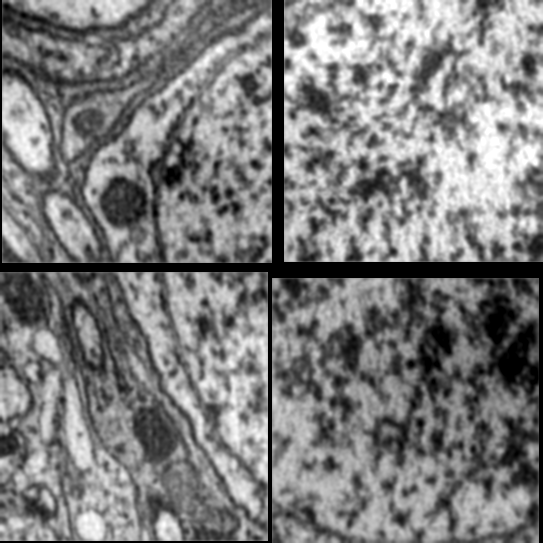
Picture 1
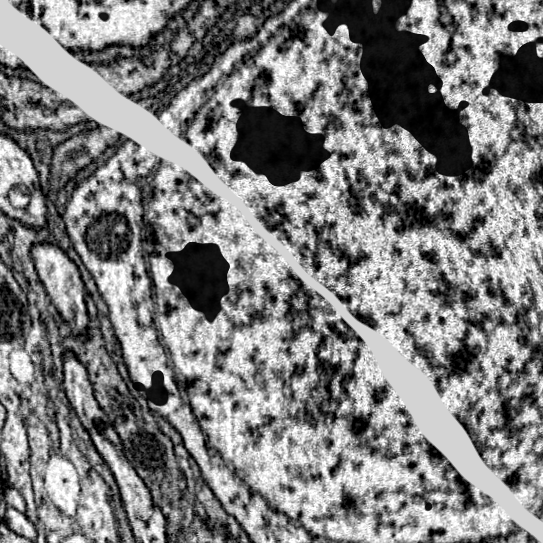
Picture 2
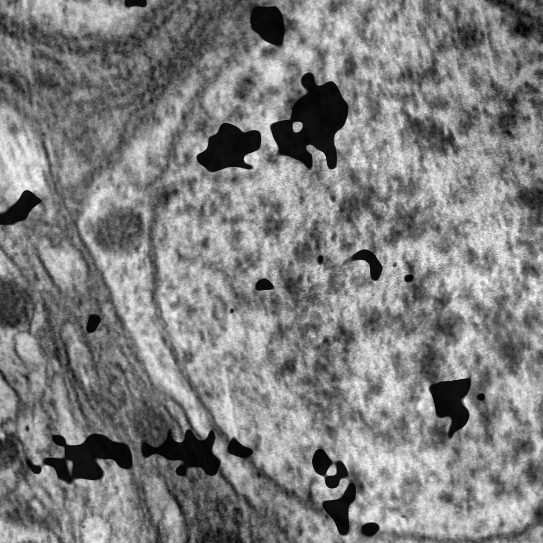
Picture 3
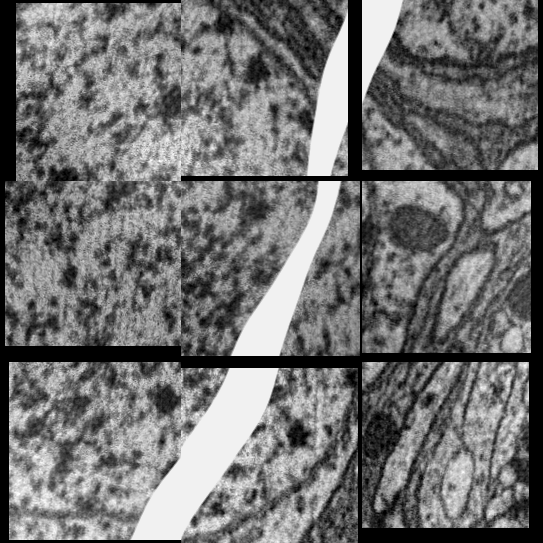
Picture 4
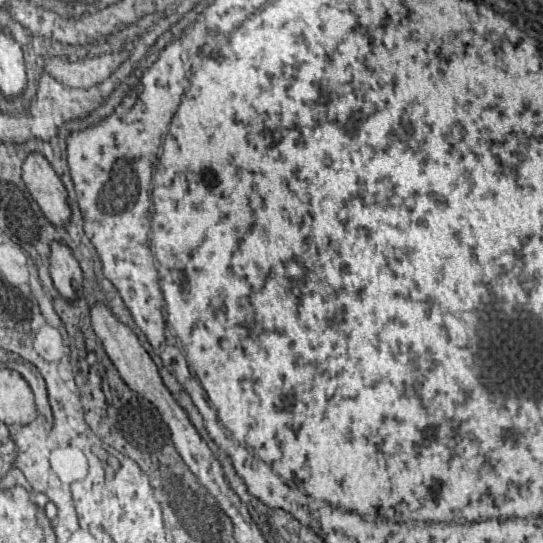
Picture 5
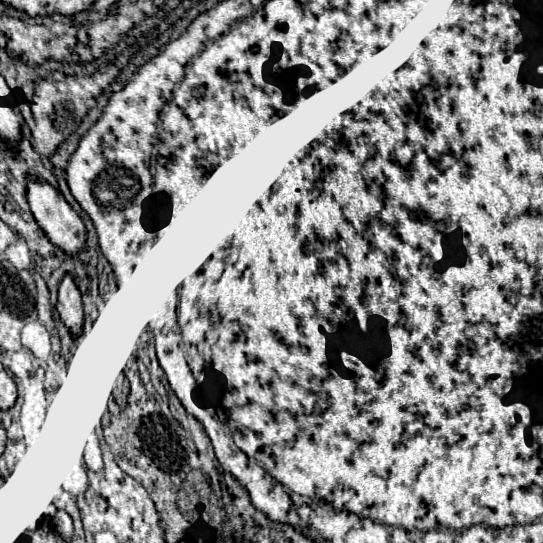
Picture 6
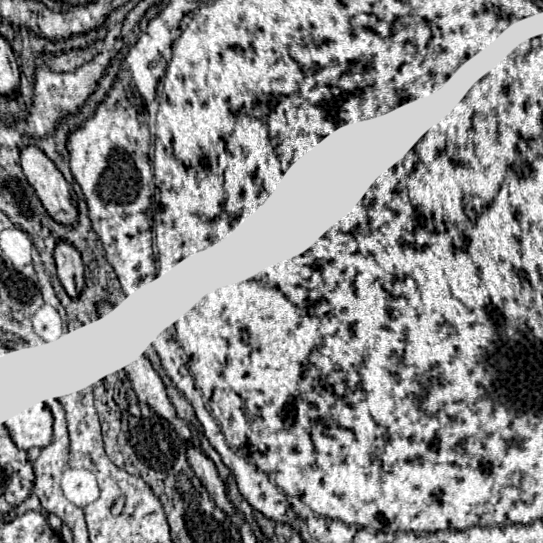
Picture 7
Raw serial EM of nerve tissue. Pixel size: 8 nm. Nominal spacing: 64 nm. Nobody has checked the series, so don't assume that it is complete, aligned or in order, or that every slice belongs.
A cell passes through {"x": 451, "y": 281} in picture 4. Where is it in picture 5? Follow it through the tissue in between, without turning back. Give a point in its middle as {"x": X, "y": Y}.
{"x": 47, "y": 188}

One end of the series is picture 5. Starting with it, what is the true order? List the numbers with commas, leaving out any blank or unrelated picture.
5, 7, 6, 1, 3, 2, 4

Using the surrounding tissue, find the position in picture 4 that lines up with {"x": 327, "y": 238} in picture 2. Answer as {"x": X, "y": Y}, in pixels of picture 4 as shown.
{"x": 202, "y": 227}

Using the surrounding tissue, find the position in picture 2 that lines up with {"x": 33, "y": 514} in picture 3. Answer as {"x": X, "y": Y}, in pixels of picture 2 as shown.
{"x": 10, "y": 522}

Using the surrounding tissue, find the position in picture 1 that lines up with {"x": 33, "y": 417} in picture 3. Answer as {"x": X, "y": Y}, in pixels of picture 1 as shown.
{"x": 40, "y": 413}

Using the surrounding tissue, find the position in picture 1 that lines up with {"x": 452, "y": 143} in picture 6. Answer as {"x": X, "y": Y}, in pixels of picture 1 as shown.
{"x": 444, "y": 107}

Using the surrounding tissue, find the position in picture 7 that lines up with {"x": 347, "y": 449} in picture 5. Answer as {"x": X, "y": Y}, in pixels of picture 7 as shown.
{"x": 348, "y": 461}

